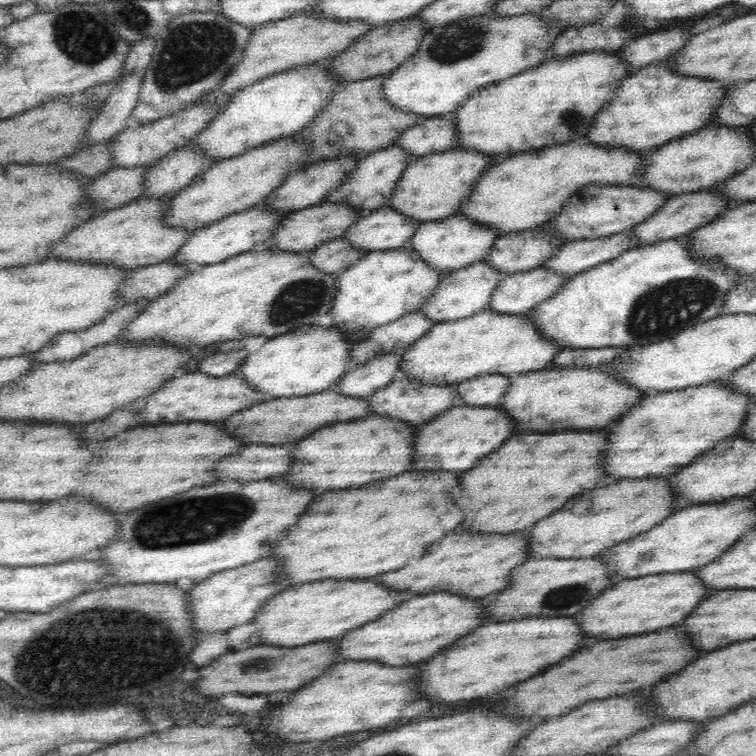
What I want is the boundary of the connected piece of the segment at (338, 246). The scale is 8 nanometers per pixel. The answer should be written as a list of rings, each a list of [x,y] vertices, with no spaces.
[[[346,237],[332,239],[310,251],[310,263],[326,273],[340,273],[362,259],[368,252],[354,247]]]

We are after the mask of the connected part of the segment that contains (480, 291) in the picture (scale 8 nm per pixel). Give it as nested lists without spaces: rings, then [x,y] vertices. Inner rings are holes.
[[[484,261],[452,271],[438,284],[438,288],[432,292],[428,302],[424,302],[425,306],[419,313],[437,323],[446,323],[463,320],[482,311],[488,311],[491,308],[492,292],[498,288],[498,284],[507,275],[506,272],[500,271]]]

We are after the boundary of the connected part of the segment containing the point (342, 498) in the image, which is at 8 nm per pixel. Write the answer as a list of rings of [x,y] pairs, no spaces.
[[[412,470],[394,478],[372,481],[360,488],[330,490],[314,500],[316,504],[312,504],[310,510],[300,516],[300,522],[296,522],[290,528],[292,532],[284,536],[284,540],[278,540],[280,544],[268,556],[276,561],[274,577],[289,586],[316,582],[324,578],[372,579],[378,574],[406,566],[412,558],[422,558],[432,544],[446,538],[446,534],[456,532],[460,524],[466,520],[462,510],[454,504],[454,496],[460,494],[460,476],[462,472]]]

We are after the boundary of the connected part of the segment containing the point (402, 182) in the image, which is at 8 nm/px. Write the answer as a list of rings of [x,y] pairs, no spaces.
[[[458,148],[415,158],[398,180],[396,190],[387,206],[420,222],[441,221],[456,215],[460,204],[464,204],[470,198],[480,176],[490,166],[502,160],[502,156],[492,157],[482,151]]]

